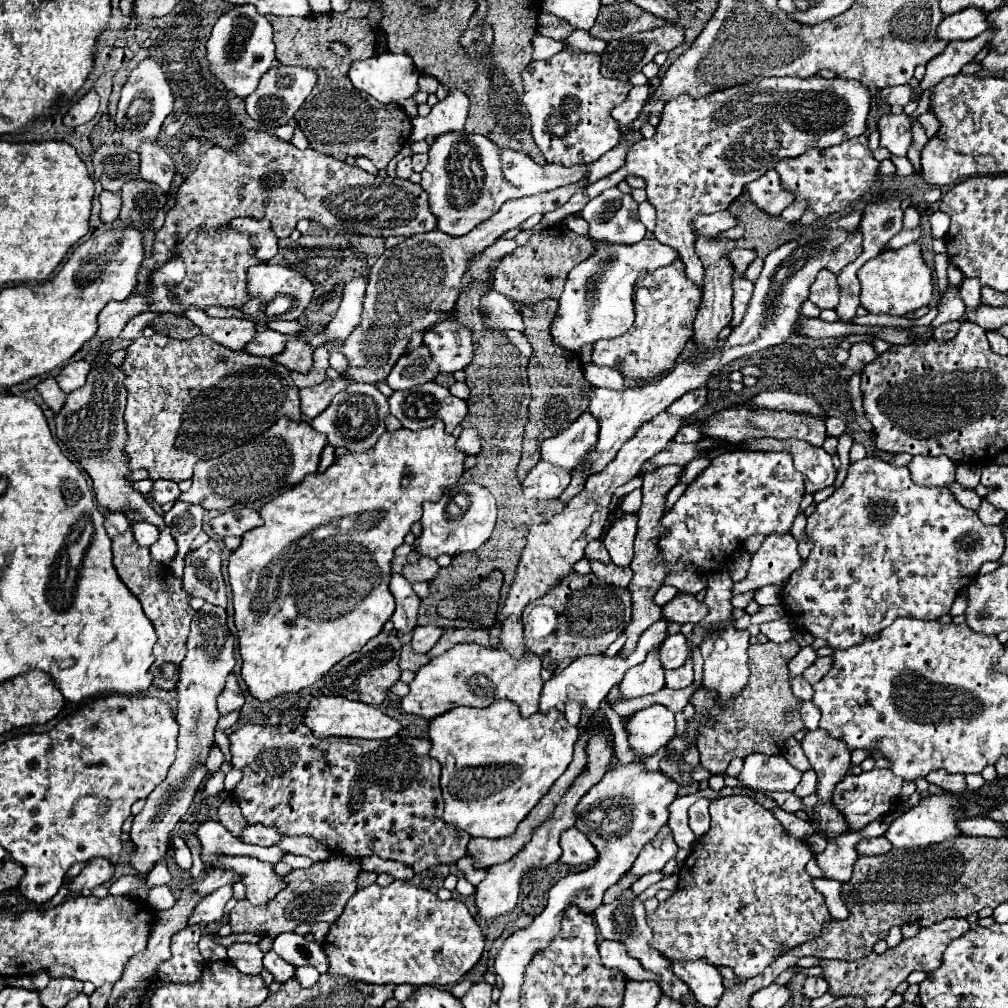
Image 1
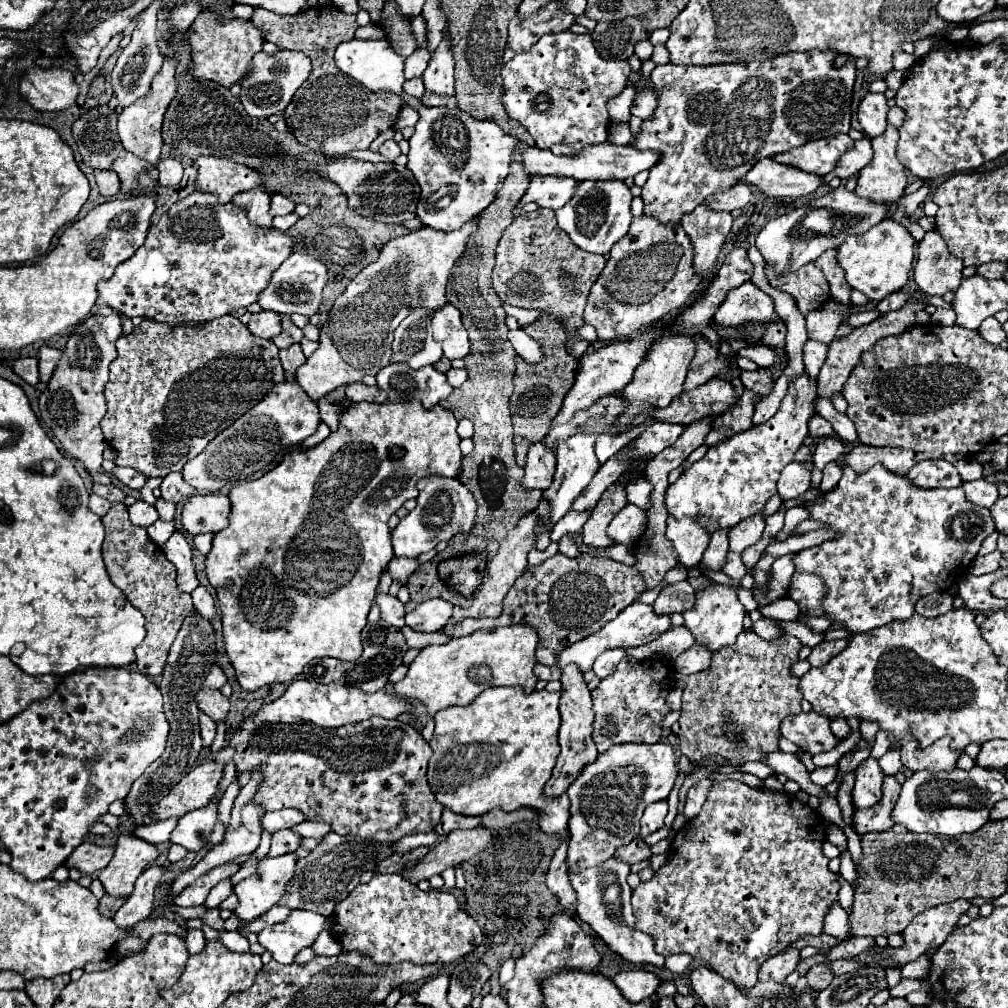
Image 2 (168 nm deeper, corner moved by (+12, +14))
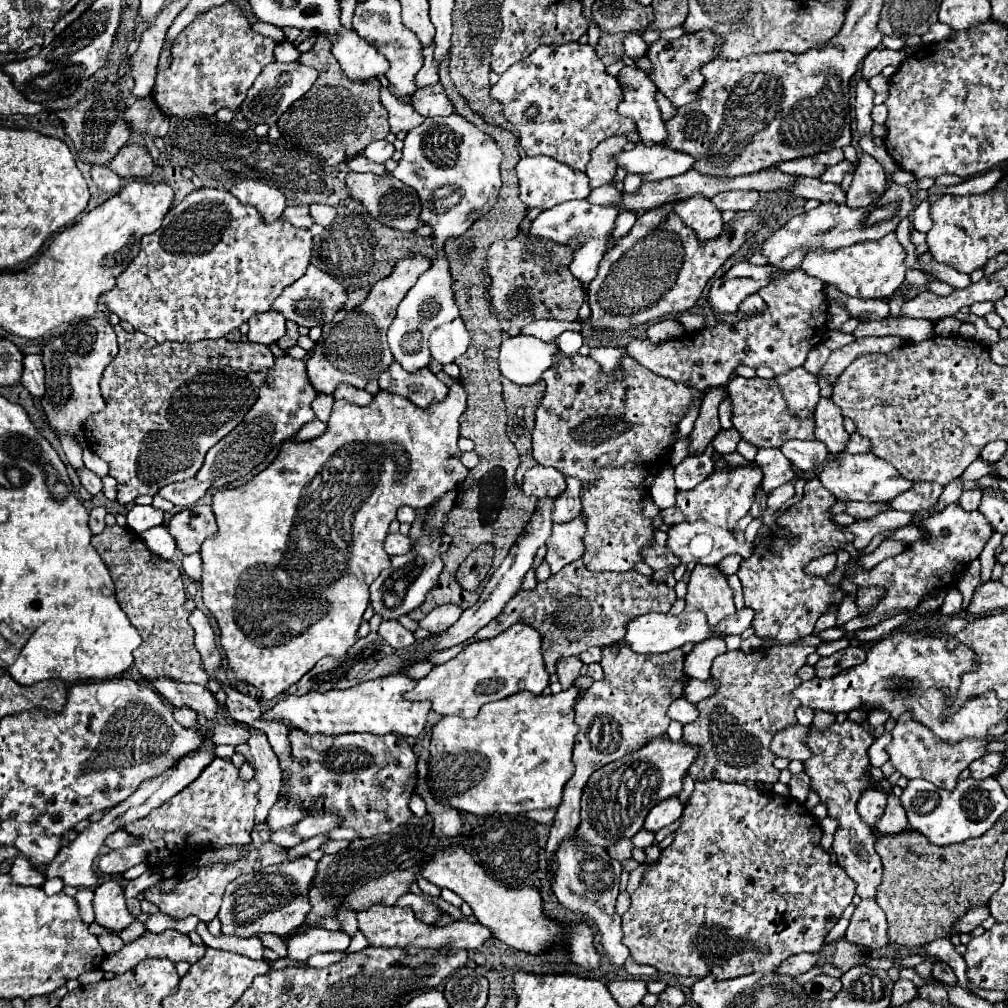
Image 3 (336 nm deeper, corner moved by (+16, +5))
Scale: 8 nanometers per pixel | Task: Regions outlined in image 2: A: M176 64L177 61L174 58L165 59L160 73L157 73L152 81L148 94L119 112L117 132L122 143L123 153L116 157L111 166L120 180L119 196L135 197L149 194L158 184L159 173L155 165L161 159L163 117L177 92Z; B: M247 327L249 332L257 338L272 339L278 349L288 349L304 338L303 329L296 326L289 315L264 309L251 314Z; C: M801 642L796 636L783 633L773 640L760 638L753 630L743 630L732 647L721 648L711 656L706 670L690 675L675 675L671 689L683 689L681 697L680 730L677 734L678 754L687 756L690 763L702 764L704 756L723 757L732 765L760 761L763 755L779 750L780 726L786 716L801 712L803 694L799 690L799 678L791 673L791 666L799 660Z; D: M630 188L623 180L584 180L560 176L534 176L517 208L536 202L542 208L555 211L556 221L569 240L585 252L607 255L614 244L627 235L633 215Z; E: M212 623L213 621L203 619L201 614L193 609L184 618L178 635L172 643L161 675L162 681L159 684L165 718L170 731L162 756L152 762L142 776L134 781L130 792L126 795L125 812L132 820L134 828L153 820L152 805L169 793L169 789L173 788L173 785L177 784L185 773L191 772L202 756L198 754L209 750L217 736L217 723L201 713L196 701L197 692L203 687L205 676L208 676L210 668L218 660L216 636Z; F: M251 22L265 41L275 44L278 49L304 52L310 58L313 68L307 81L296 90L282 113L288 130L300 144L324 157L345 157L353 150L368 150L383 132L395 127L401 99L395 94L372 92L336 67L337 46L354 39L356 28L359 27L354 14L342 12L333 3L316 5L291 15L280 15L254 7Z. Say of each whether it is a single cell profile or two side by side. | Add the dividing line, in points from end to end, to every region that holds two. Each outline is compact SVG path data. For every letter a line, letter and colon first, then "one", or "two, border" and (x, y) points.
A: two, border (123, 151), (126, 150), (154, 165)
B: two, border (281, 315), (281, 329), (271, 338)
C: one
D: two, border (579, 181), (576, 184), (575, 191), (560, 207), (554, 210)
E: two, border (200, 712), (198, 718), (199, 736), (204, 750)
F: one

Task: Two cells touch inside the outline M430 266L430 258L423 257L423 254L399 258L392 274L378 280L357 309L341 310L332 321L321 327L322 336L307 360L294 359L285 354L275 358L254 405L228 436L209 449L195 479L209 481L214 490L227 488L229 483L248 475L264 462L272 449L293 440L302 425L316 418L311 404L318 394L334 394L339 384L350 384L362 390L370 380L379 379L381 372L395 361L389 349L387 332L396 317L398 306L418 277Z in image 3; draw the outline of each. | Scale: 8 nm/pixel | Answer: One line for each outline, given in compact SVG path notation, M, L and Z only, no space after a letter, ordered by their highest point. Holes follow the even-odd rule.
M409 254L399 258L392 274L373 285L366 300L357 309L341 310L322 328L322 336L306 362L310 383L318 394L334 394L339 384L350 384L362 390L370 380L380 378L381 372L395 361L387 341L387 332L394 321L398 306L418 277L430 269L430 258Z
M285 354L275 358L254 405L228 436L209 449L195 479L209 481L214 490L223 490L229 483L248 475L264 462L272 449L280 448L285 441L293 440L302 425L316 418L311 404L317 396L316 389L309 381L305 360L294 359Z

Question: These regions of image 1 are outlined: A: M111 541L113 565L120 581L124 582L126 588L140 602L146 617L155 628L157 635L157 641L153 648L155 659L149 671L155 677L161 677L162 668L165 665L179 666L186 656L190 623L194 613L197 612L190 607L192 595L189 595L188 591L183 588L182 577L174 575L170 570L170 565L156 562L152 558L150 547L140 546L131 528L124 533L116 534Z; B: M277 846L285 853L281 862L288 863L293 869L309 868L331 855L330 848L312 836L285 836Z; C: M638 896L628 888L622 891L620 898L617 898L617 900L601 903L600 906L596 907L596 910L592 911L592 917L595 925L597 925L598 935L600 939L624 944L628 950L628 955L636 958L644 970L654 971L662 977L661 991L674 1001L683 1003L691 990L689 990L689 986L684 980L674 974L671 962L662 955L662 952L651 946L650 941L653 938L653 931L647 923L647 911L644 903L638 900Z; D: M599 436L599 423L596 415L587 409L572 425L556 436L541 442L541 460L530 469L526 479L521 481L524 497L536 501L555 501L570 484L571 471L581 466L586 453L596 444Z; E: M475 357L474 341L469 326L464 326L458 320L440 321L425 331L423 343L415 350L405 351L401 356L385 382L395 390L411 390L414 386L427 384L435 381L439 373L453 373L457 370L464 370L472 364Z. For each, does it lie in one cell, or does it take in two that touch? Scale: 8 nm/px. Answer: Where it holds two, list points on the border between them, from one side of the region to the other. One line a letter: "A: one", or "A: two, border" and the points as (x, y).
A: one
B: two, border (285, 853), (305, 855), (315, 862)
C: one
D: two, border (541, 460), (550, 461), (570, 471)
E: two, border (423, 343), (430, 351), (440, 372)

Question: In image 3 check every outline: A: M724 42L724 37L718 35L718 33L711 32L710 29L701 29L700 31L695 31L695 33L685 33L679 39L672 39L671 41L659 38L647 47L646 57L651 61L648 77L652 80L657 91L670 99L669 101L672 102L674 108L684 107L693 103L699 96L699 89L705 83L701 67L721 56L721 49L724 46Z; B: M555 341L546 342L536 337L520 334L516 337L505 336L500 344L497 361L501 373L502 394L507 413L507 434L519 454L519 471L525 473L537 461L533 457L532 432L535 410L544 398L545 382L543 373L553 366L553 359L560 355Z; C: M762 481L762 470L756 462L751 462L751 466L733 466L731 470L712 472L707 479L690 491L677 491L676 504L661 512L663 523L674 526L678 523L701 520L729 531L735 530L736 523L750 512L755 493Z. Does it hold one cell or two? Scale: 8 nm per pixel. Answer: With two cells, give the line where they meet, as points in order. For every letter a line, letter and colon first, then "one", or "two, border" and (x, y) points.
A: one
B: two, border (501, 376), (505, 376), (521, 385), (530, 385), (541, 380)
C: one

